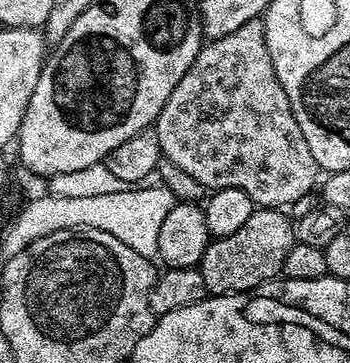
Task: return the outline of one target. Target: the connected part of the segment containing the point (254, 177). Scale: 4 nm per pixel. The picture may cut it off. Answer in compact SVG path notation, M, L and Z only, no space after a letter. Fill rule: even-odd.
M263 18L246 21L246 25L234 29L234 33L226 33L226 37L213 39L201 46L198 57L194 57L190 69L186 69L182 81L178 81L178 85L174 85L174 93L170 93L166 105L162 105L162 113L158 113L154 130L158 133L161 156L173 162L178 169L190 174L205 189L212 191L242 189L242 193L246 193L246 197L250 197L253 204L260 209L288 209L292 202L313 192L312 186L316 183L318 168L314 156L310 154L310 145L306 145L306 137L302 137L302 129L298 126L298 121L292 112L290 97L286 97L286 89L282 89L282 85L274 73L274 61L270 61L270 51L266 49L266 31Z

